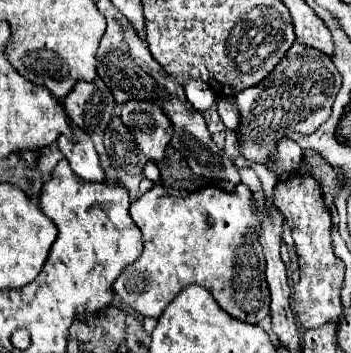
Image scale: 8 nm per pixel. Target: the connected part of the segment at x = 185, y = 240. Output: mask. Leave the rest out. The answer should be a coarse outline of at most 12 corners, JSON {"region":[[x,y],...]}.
{"region":[[249,186],[131,202],[143,252],[113,290],[159,318],[189,284],[259,324]]}

